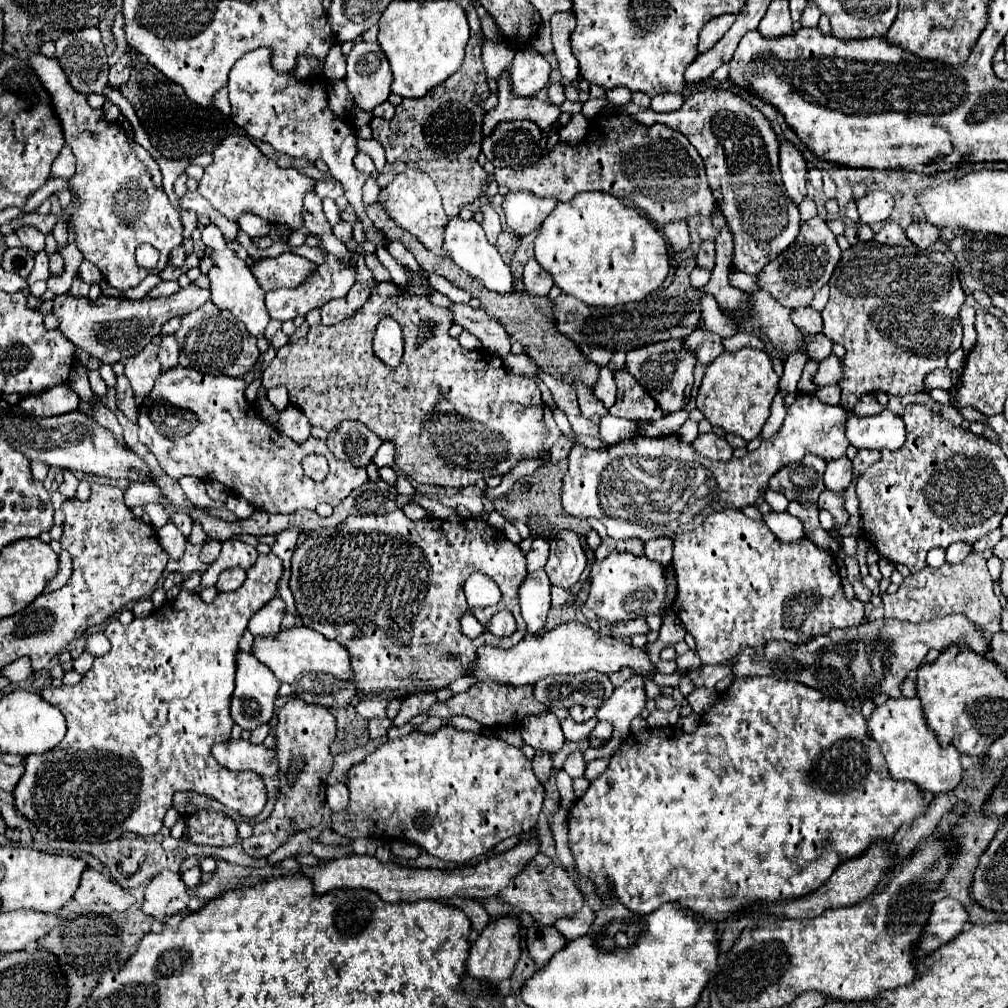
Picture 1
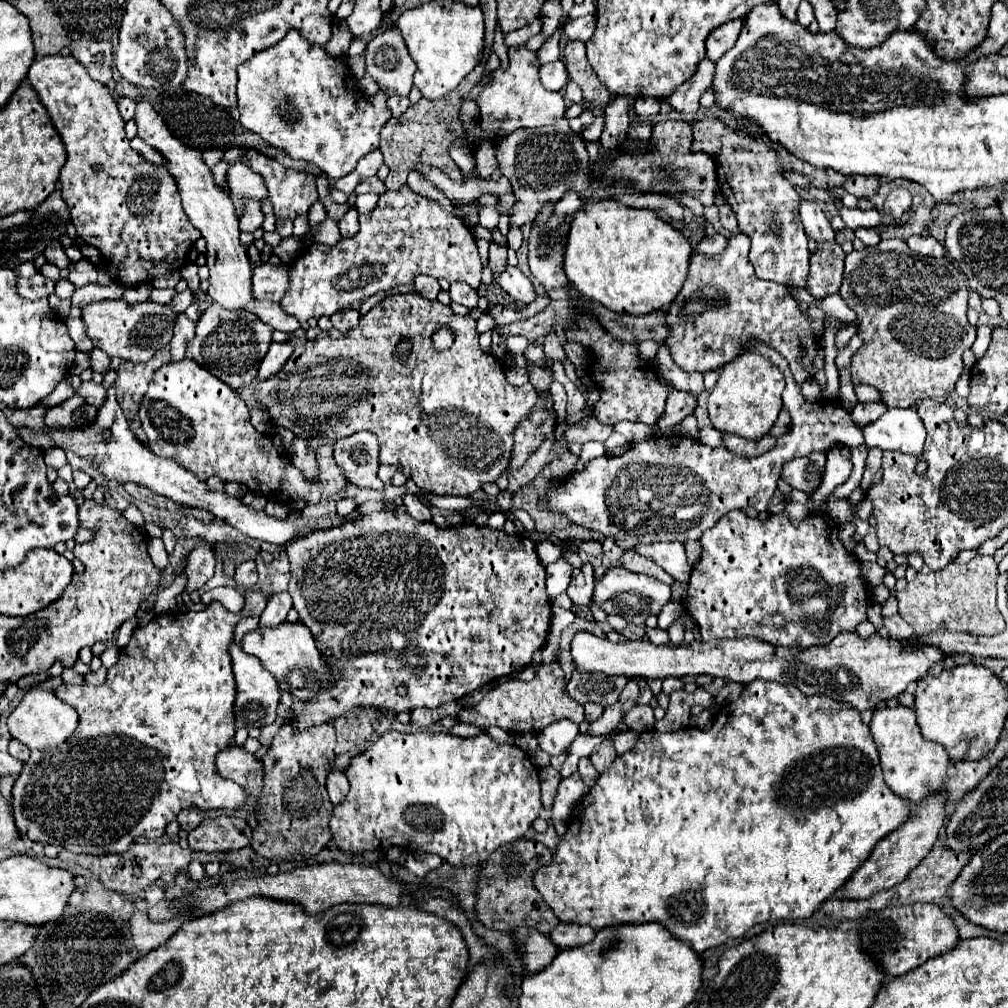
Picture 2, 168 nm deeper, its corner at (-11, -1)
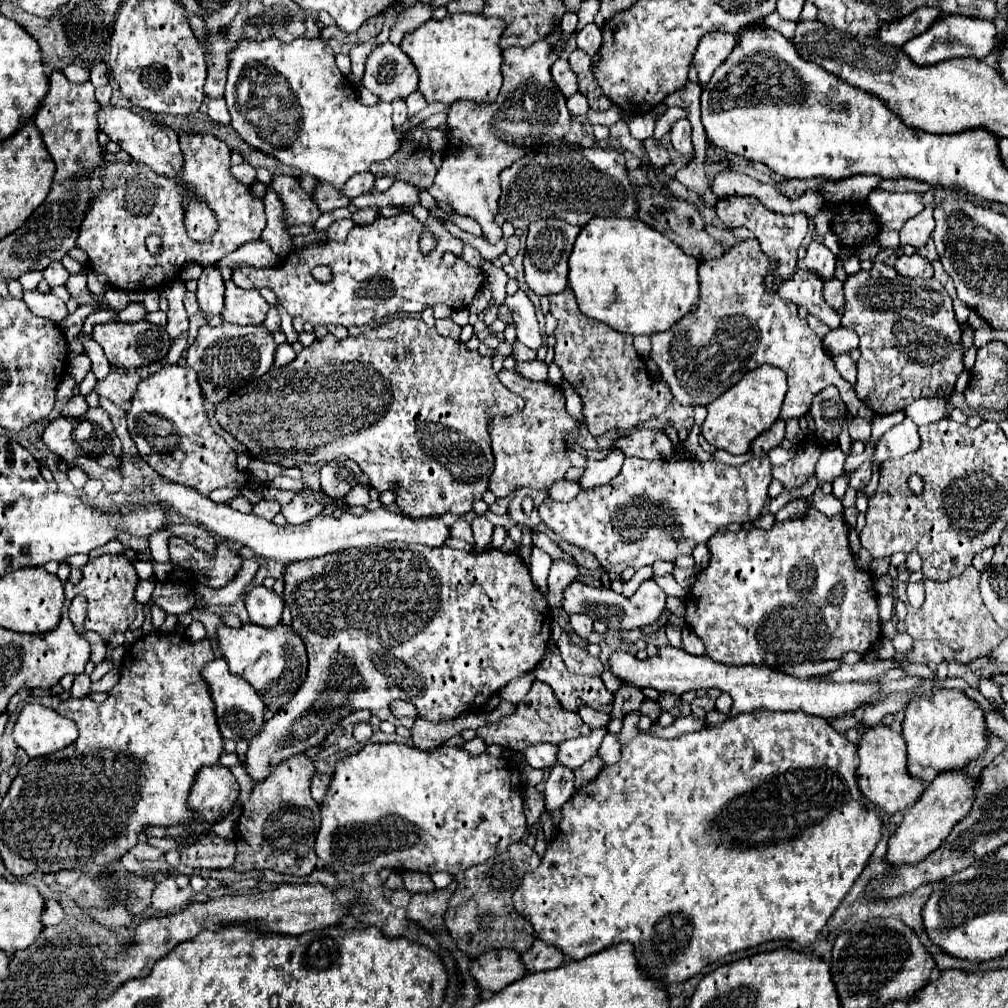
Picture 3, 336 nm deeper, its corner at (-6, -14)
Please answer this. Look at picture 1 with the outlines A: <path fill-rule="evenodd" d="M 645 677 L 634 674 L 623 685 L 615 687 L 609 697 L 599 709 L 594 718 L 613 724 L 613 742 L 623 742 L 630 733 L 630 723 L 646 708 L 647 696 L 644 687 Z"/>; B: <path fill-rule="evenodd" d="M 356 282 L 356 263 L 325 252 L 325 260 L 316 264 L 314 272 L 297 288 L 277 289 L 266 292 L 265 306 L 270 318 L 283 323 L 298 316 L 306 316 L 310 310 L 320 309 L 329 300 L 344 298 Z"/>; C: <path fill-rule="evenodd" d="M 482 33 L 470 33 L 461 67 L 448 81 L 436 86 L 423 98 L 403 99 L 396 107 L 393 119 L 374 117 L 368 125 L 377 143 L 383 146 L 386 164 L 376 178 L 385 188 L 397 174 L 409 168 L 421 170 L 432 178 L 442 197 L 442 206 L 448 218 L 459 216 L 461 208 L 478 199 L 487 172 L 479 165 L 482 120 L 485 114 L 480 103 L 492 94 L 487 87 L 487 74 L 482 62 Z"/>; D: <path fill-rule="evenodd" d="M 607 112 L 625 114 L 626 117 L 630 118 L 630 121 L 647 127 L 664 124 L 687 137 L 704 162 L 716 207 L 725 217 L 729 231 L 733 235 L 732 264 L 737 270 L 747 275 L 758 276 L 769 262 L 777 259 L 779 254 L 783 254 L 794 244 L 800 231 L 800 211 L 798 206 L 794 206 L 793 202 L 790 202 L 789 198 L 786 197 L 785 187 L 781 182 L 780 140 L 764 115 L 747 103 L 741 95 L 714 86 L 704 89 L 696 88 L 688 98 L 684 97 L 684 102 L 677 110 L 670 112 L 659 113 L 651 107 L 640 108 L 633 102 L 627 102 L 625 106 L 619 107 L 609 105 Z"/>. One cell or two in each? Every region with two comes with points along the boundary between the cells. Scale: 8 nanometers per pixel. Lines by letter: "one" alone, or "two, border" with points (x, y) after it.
A: one
B: one
C: one
D: one

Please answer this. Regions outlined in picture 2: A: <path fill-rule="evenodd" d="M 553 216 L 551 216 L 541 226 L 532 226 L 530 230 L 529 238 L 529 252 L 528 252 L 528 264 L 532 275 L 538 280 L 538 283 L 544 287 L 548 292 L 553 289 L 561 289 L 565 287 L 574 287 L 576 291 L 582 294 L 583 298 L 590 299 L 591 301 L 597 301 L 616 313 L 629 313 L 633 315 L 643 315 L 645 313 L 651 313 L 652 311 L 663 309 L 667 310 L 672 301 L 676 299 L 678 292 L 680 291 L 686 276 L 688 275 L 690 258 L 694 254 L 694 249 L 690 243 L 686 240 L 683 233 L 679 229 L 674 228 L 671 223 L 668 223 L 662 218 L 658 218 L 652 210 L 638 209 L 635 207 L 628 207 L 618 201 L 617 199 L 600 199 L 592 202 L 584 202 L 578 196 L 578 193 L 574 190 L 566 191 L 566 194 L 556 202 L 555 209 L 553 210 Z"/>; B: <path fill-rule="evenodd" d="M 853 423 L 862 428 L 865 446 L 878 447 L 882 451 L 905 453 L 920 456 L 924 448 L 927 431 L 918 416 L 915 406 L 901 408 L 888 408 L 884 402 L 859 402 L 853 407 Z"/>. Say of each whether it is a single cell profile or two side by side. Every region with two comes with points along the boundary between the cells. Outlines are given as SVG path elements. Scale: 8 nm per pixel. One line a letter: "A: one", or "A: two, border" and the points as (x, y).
A: two, border (584, 202), (573, 214), (569, 222), (563, 246), (563, 271), (569, 285)
B: two, border (889, 408), (875, 419), (862, 428)

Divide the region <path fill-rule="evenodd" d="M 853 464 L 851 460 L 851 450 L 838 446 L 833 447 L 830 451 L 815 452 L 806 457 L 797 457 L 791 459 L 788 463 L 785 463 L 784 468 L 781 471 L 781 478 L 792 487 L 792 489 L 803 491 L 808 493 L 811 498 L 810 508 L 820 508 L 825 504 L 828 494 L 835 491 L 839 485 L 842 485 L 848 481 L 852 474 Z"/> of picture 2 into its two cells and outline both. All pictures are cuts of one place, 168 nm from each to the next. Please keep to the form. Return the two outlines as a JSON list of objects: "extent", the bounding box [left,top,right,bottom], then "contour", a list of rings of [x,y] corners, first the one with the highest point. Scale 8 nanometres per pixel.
[{"extent":[810,446,853,508],"contour":[[[838,446],[826,452],[825,473],[820,487],[816,488],[810,495],[810,508],[820,508],[825,504],[828,494],[835,491],[839,485],[848,481],[852,474],[853,464],[851,460],[851,450]]]},{"extent":[781,451,826,494],"contour":[[[820,451],[791,459],[782,468],[781,478],[792,489],[812,494],[823,481],[826,460],[826,453]]]}]

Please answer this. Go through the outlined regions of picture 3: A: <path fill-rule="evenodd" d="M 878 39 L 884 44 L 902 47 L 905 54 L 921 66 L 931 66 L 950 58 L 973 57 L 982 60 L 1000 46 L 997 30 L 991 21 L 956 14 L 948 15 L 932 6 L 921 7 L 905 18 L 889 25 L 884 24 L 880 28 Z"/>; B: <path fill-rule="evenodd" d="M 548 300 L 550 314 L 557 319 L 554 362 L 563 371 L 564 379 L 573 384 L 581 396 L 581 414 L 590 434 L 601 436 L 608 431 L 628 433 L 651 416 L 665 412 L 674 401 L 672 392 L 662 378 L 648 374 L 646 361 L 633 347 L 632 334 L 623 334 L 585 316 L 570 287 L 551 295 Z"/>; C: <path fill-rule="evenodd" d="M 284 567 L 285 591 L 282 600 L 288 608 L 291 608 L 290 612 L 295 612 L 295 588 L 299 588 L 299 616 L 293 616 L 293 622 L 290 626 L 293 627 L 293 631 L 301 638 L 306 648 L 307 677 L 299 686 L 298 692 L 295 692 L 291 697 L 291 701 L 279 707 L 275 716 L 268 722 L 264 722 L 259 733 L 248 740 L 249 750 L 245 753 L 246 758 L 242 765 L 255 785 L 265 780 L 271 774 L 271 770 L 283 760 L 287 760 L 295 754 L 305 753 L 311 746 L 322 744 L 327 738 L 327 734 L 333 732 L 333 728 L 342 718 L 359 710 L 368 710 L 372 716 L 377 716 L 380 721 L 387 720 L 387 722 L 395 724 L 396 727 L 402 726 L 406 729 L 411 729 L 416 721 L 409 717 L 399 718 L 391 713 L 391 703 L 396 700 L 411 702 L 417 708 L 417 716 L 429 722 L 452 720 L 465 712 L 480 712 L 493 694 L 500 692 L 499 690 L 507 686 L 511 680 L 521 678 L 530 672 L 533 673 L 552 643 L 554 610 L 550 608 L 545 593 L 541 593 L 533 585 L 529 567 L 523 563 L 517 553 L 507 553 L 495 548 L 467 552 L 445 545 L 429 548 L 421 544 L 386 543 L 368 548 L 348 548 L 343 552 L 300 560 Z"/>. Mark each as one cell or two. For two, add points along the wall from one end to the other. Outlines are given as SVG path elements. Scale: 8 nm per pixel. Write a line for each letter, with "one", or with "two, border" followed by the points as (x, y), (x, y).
A: two, border (942, 14), (924, 31), (915, 35), (901, 46)
B: one
C: one

